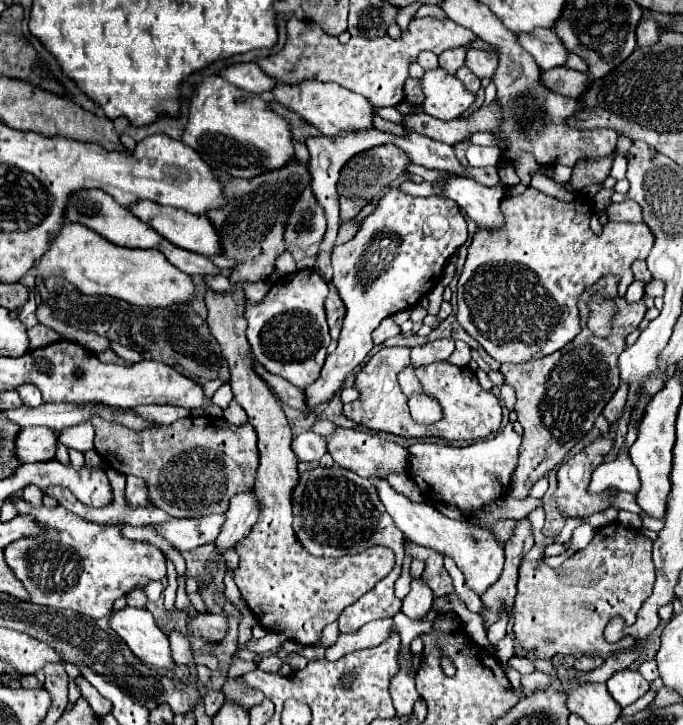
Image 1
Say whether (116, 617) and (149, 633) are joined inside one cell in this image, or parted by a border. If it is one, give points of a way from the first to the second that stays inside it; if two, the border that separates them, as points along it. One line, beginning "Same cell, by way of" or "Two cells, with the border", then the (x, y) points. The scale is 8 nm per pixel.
Same cell, by way of (148, 630)

